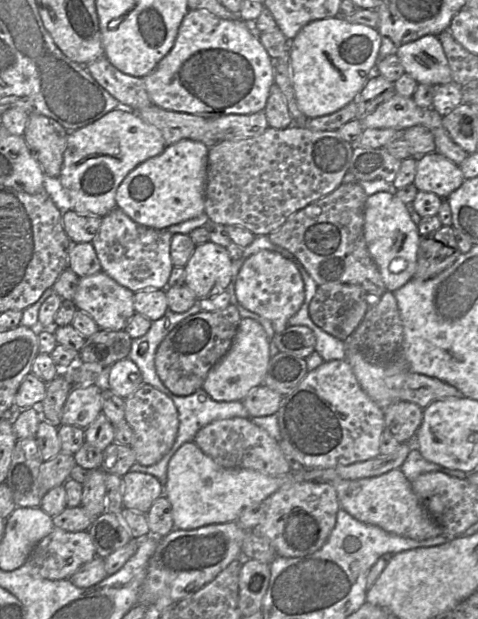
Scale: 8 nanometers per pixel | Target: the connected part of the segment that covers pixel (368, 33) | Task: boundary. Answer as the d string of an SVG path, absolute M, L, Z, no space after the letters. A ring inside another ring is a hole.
M341 16L315 20L305 25L290 40L291 84L299 110L311 119L332 114L354 100L375 73L380 46L381 36L377 29L349 23Z

